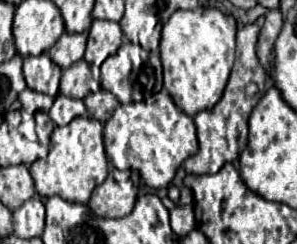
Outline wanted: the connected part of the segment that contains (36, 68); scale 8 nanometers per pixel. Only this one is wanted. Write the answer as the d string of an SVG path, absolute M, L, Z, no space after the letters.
M41 53L37 57L25 57L23 75L29 89L51 96L58 94L62 69L51 61L49 53Z

